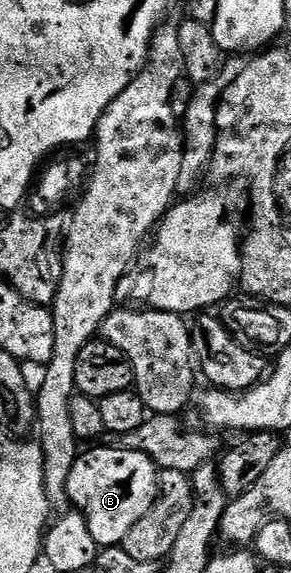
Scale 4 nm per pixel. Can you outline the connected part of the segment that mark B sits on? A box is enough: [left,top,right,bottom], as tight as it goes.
[65,445,160,548]

